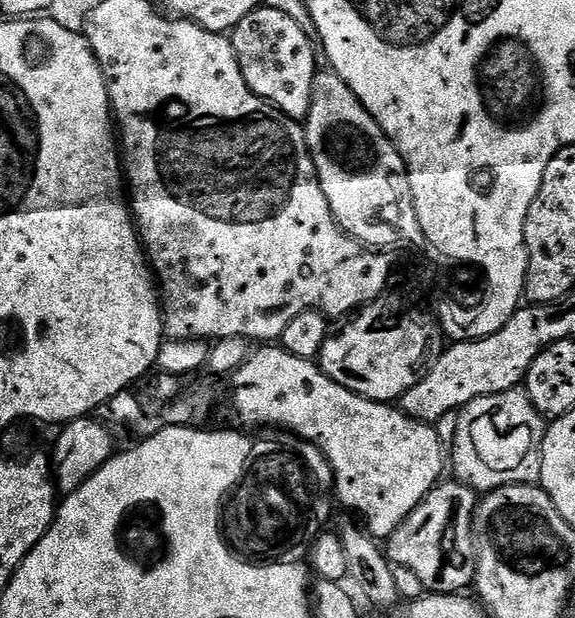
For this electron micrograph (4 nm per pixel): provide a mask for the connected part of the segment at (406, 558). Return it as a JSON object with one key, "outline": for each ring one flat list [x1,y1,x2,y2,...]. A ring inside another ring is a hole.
{"outline":[[457,481,439,482,426,495,426,500,418,506,405,521,391,533,384,551,394,567,412,569,416,577,425,585,427,592,436,595,457,595,465,592,473,584,476,570,476,536,474,534,474,514,478,511,479,492]]}

